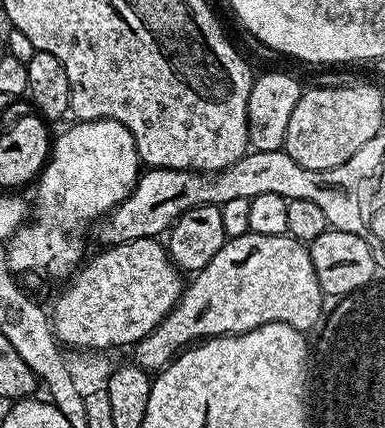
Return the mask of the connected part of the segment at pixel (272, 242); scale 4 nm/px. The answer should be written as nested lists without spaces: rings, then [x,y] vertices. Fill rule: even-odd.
[[[250,232],[230,237],[225,240],[222,251],[218,251],[218,255],[214,255],[214,259],[210,259],[210,263],[206,263],[206,267],[187,282],[179,301],[166,315],[166,319],[162,319],[162,323],[158,323],[158,327],[154,327],[150,335],[136,342],[134,361],[141,369],[159,371],[165,365],[172,364],[181,350],[201,339],[248,333],[251,329],[275,321],[301,331],[309,331],[308,329],[312,328],[315,330],[321,324],[322,314],[325,312],[324,301],[326,302],[326,295],[320,290],[318,275],[314,271],[314,263],[310,259],[305,242],[296,241],[287,235],[279,237]]]

